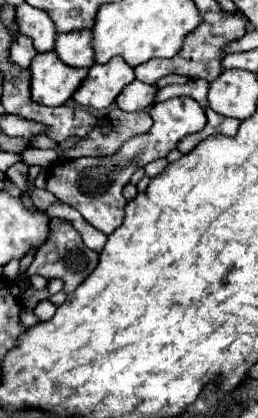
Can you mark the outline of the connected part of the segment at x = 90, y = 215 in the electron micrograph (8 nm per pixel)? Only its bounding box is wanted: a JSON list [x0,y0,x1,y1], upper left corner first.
[47,97,207,235]

